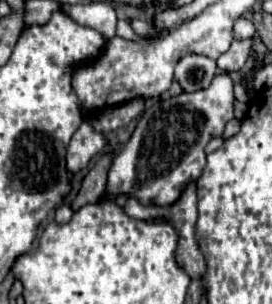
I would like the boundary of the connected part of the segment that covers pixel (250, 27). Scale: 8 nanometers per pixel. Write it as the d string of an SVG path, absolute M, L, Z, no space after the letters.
M239 17L237 21L235 21L235 27L233 27L233 37L235 39L251 39L253 35L255 35L255 25L253 25L253 21L249 21L249 19L245 19L245 17Z

